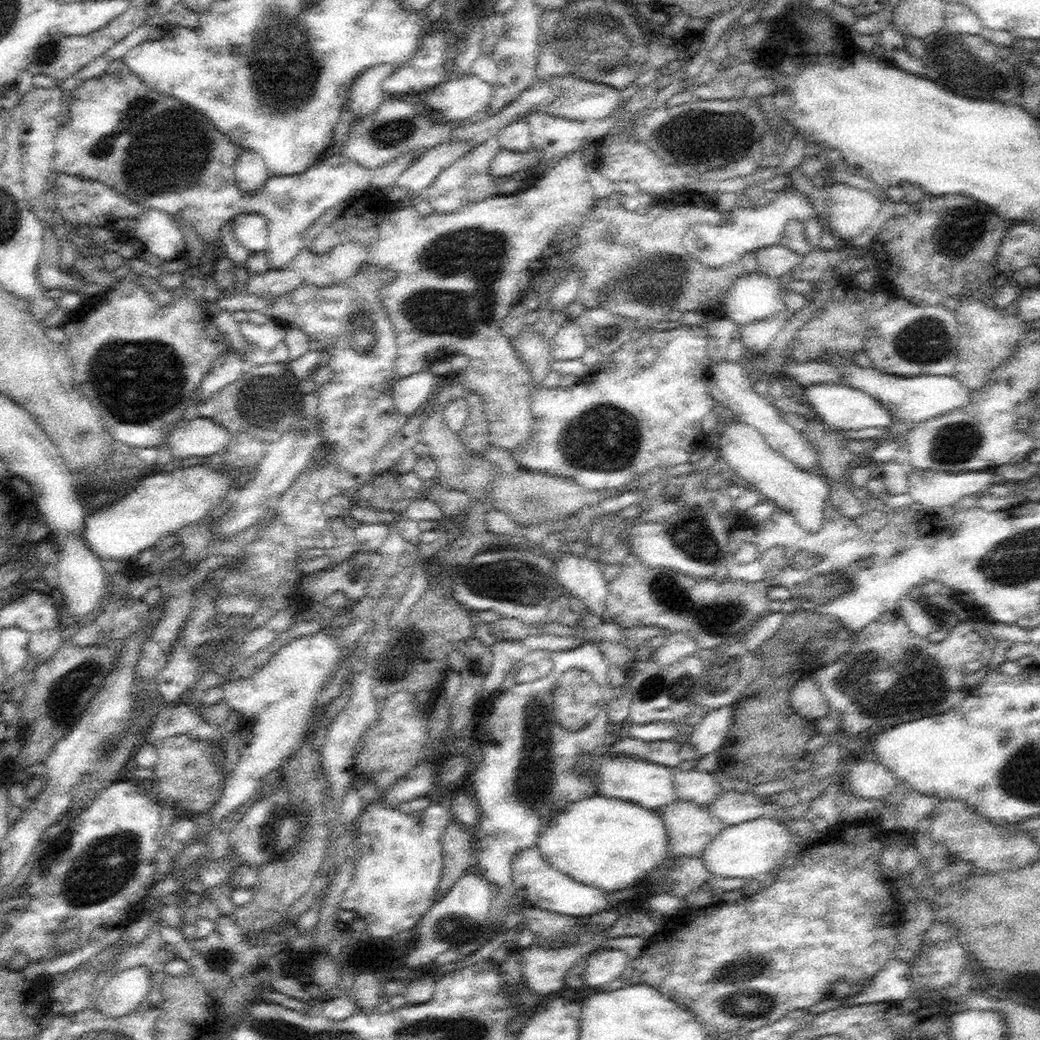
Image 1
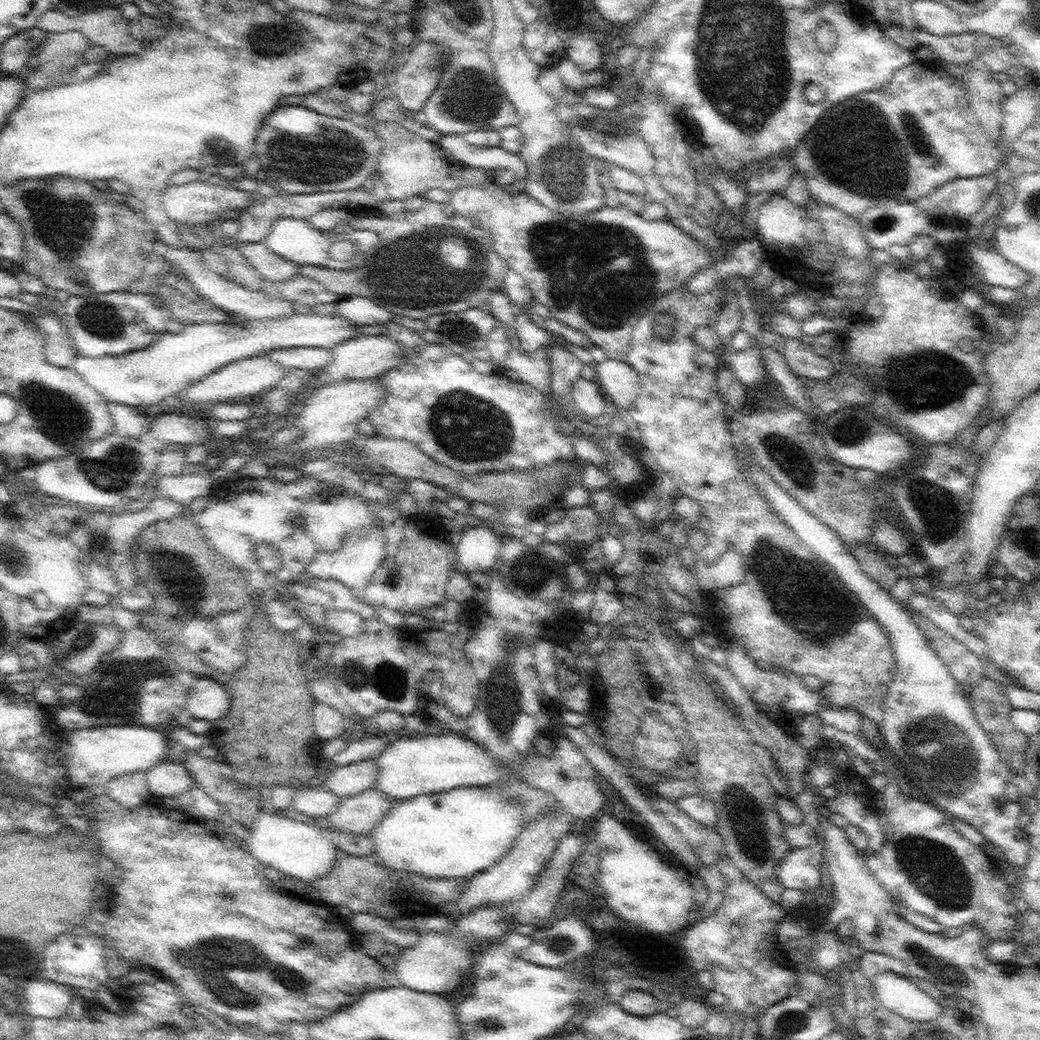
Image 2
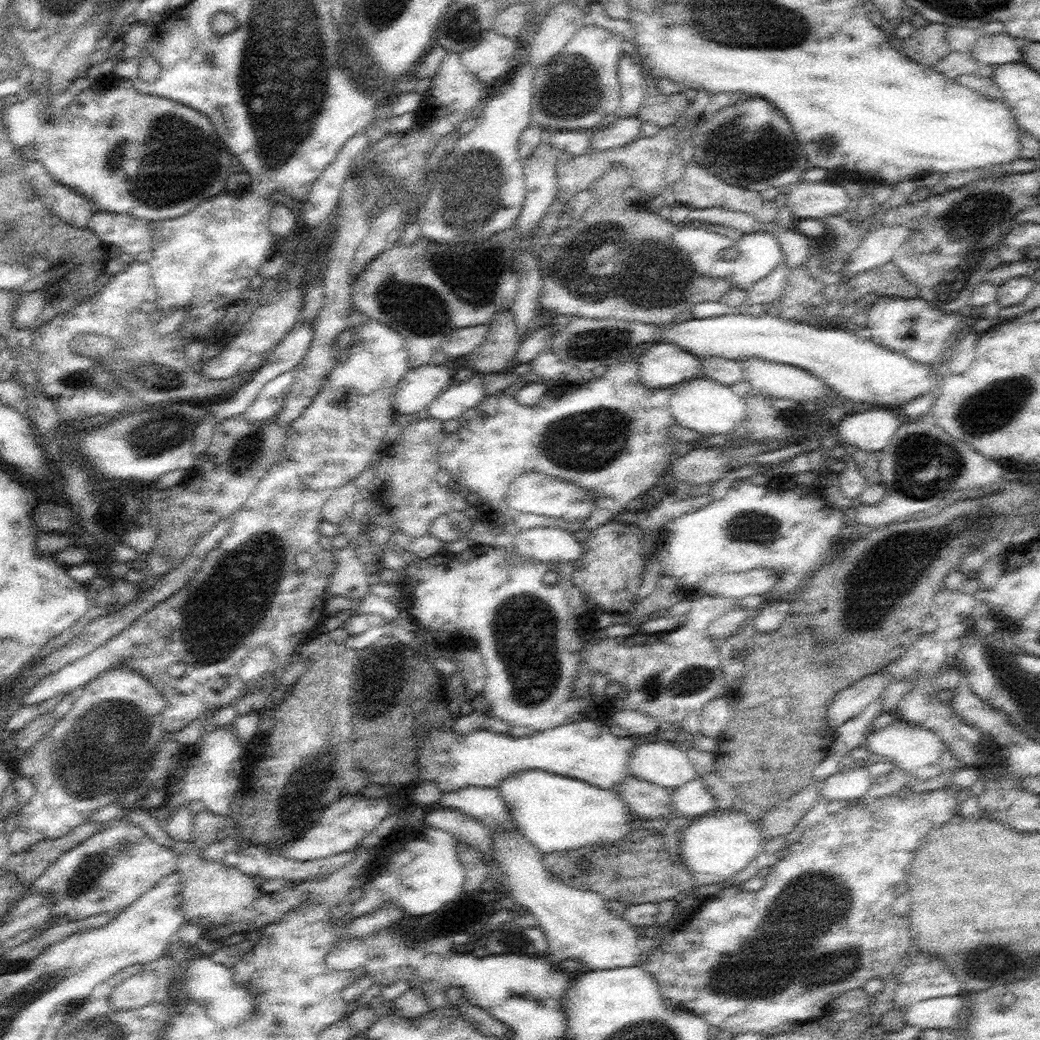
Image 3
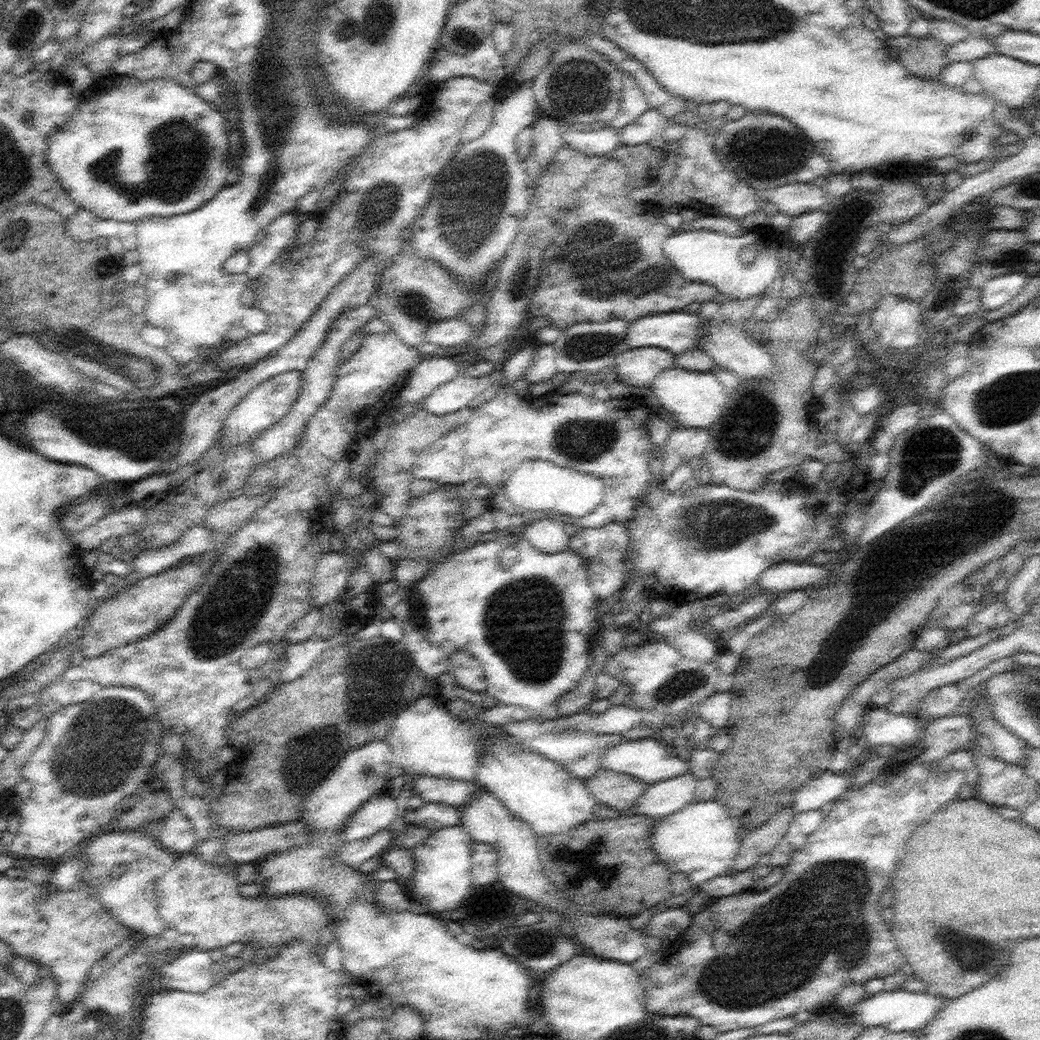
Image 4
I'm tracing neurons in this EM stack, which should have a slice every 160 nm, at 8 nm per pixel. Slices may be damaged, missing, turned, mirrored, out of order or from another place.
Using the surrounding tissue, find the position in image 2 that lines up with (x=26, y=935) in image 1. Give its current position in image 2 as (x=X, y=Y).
(x=1011, y=940)

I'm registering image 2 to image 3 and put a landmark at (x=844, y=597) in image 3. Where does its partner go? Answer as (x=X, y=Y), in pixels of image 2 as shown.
(x=208, y=592)

